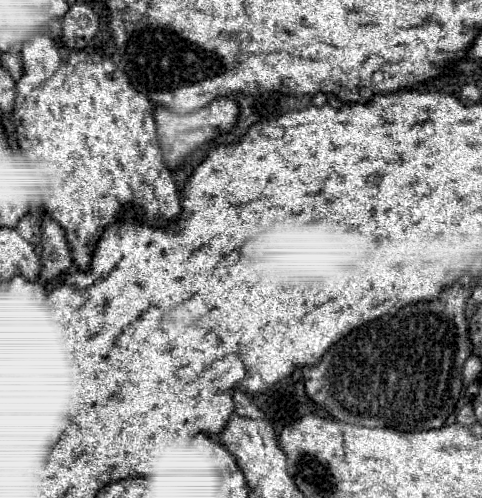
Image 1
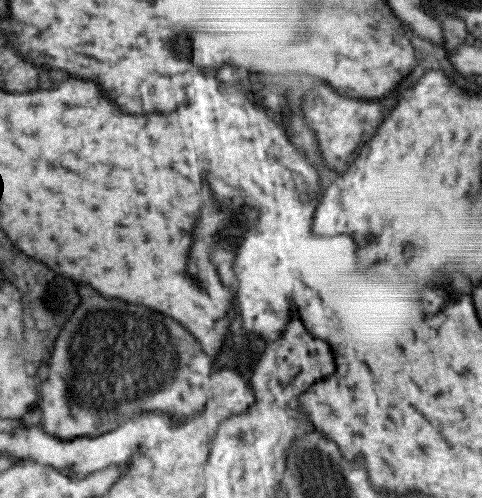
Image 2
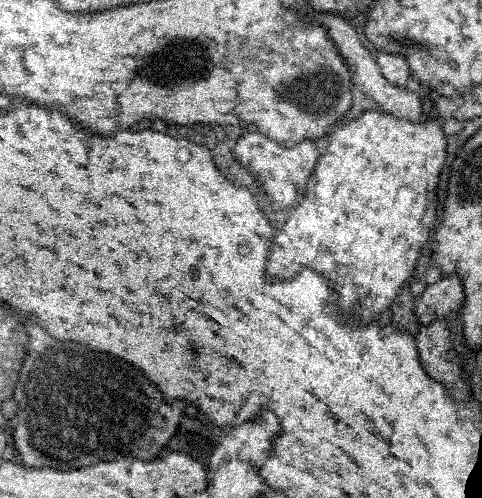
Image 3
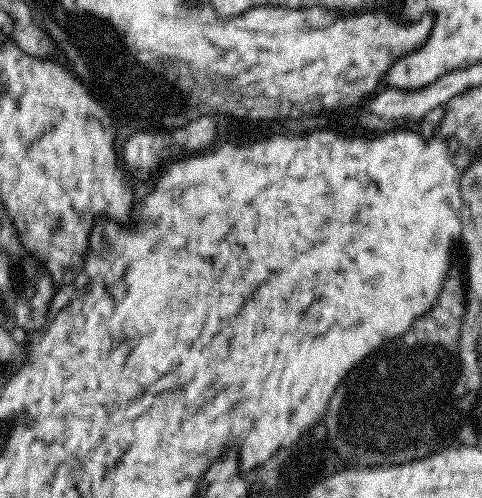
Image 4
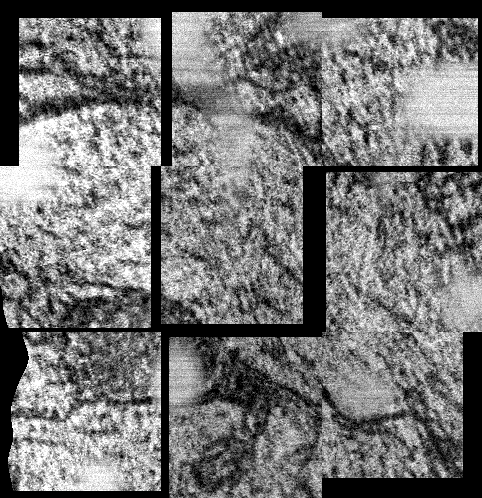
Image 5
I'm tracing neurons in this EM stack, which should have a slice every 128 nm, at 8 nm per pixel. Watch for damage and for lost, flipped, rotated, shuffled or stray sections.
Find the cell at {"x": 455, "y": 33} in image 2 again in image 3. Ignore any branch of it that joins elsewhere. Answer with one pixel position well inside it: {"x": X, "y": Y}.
{"x": 396, "y": 69}

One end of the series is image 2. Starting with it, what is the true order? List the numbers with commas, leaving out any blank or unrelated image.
2, 3, 1, 5, 4

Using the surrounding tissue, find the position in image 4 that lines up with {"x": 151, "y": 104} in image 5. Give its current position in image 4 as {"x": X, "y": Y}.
{"x": 307, "y": 131}

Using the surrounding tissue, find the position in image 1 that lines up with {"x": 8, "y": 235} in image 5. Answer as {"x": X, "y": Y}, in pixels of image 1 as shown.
{"x": 461, "y": 236}

